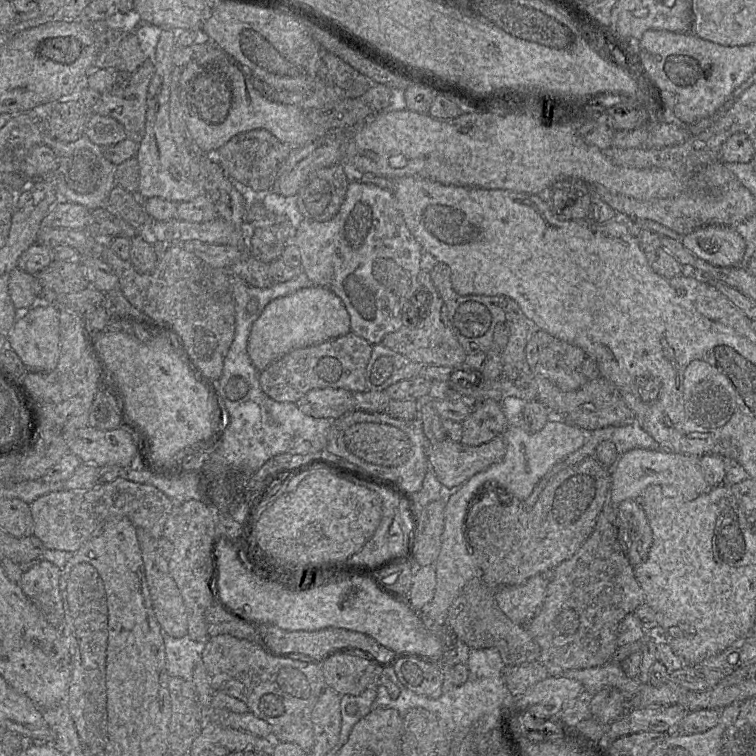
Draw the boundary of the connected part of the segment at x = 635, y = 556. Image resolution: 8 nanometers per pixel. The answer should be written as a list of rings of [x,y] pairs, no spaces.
[[[626,499],[617,506],[618,540],[633,567],[647,560],[653,533],[646,514],[636,499]]]

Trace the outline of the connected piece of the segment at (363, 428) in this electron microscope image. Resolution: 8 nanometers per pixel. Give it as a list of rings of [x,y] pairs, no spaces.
[[[356,423],[345,431],[344,443],[353,455],[373,465],[397,467],[411,457],[406,433],[386,423]]]

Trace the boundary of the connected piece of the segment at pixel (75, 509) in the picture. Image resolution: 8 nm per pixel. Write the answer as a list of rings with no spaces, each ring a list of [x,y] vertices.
[[[123,478],[91,490],[65,490],[39,497],[30,505],[34,536],[47,550],[76,552],[90,538],[99,535],[109,524],[128,519],[135,528],[143,528],[156,540],[174,509],[174,502],[154,486]]]

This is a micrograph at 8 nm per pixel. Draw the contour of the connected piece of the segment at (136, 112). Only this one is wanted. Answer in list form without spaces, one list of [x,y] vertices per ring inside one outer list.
[[[146,58],[130,75],[128,85],[103,92],[91,108],[92,112],[119,121],[125,128],[127,138],[139,144],[145,135],[147,94],[154,72],[154,61]]]

